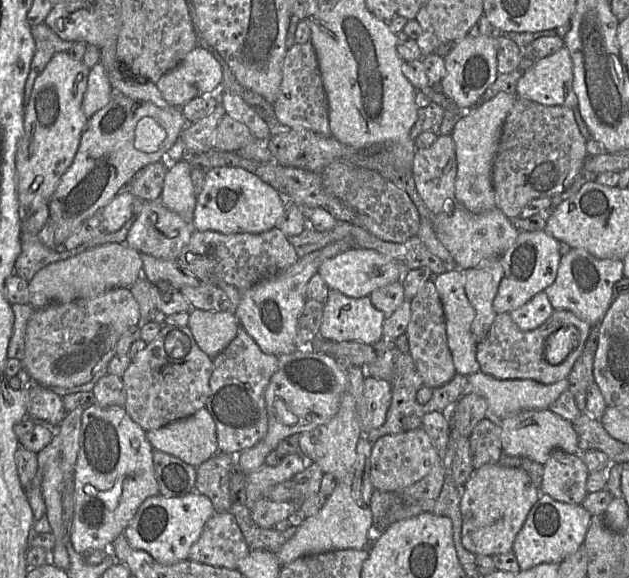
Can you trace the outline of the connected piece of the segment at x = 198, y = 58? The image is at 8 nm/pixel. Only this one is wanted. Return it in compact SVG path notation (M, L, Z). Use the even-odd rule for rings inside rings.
M196 46L156 86L170 106L181 108L204 94L216 94L223 79L221 65L206 49Z

